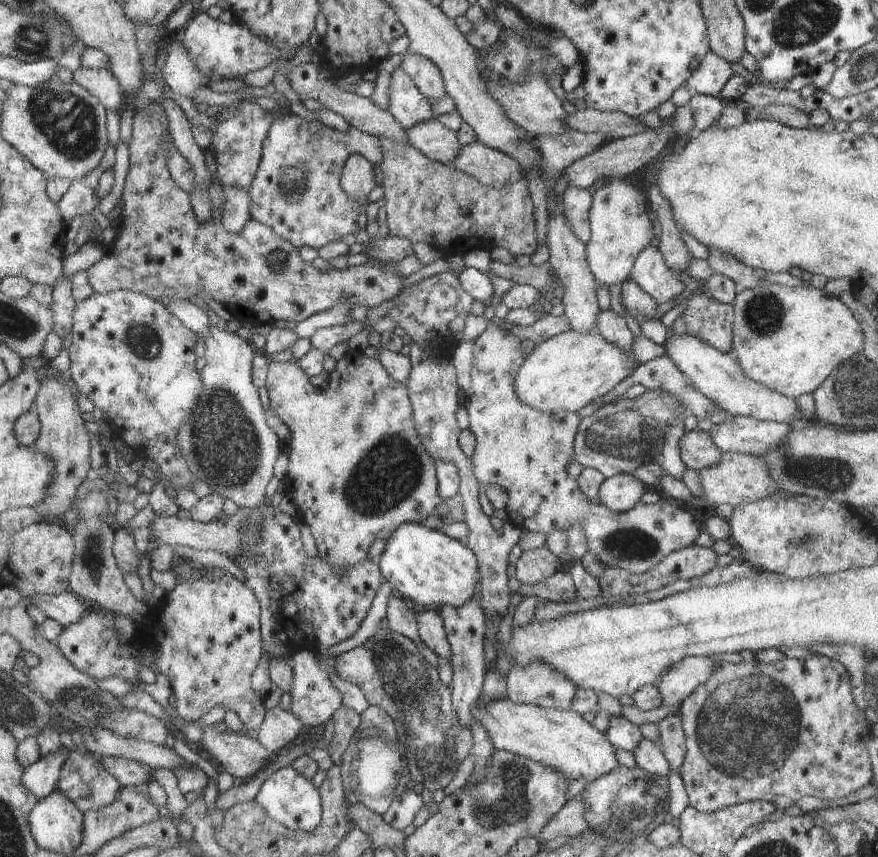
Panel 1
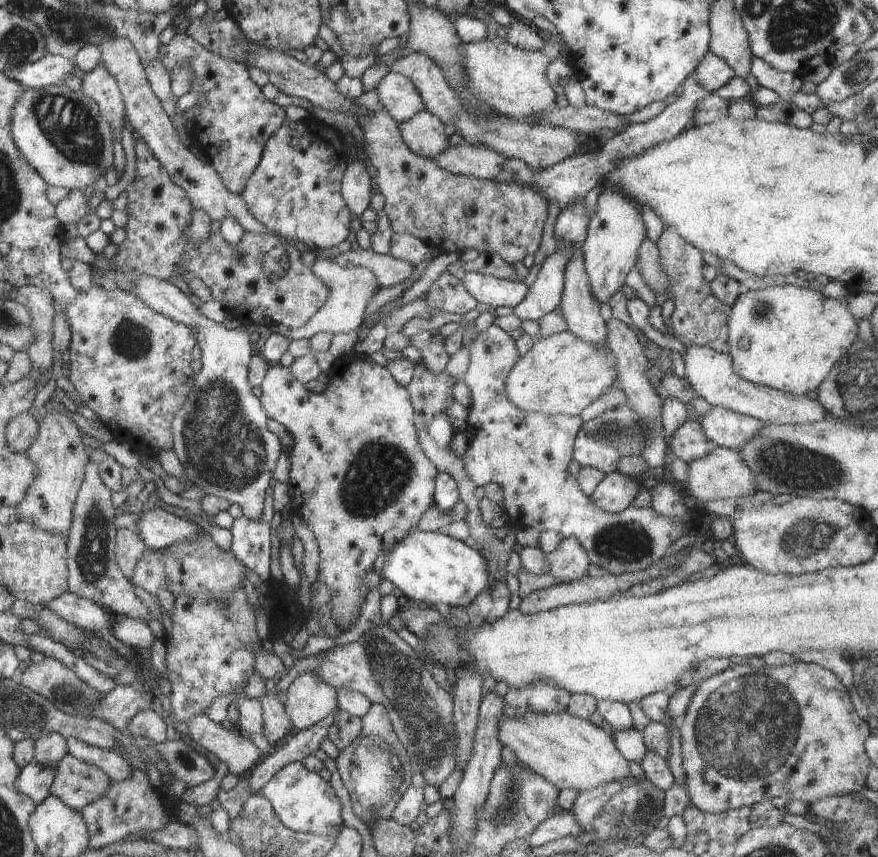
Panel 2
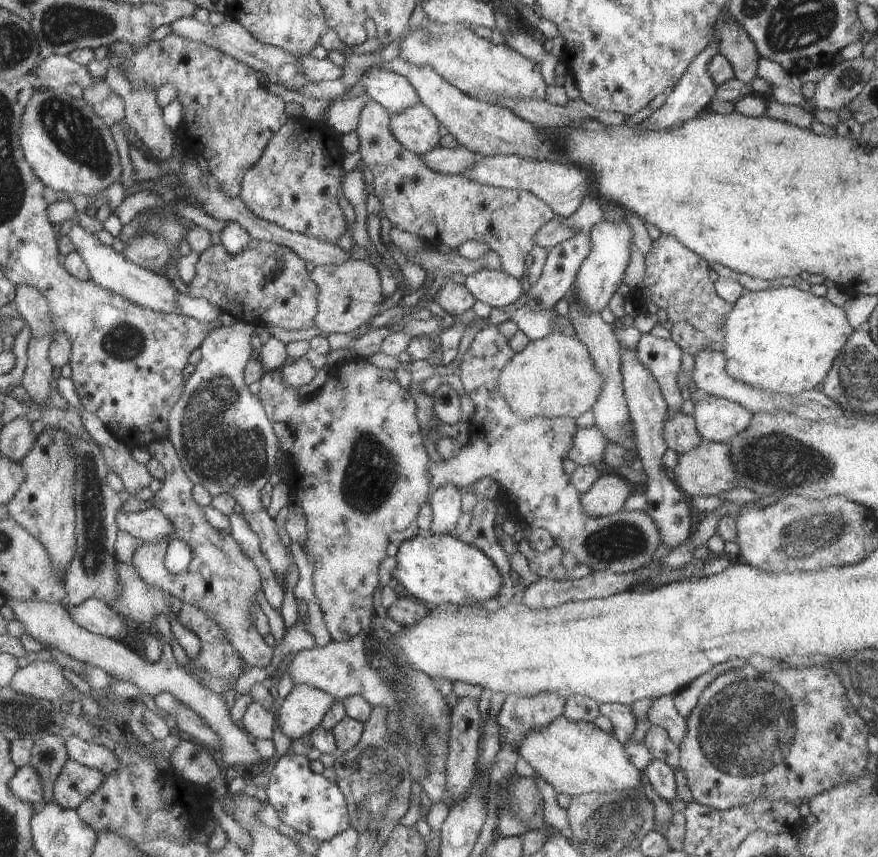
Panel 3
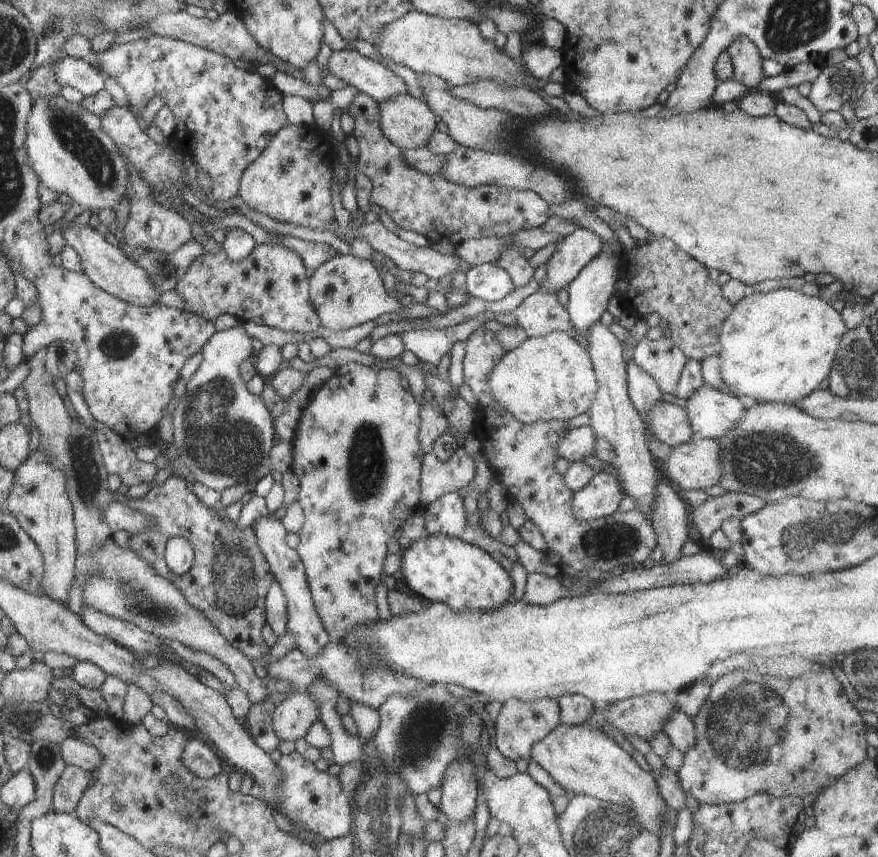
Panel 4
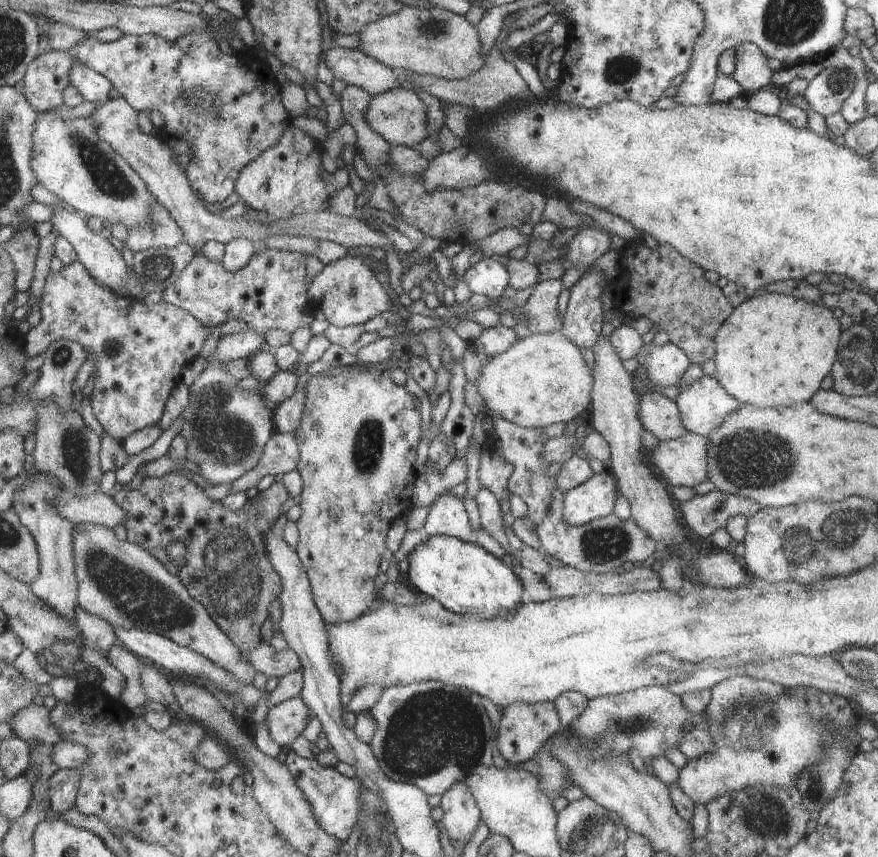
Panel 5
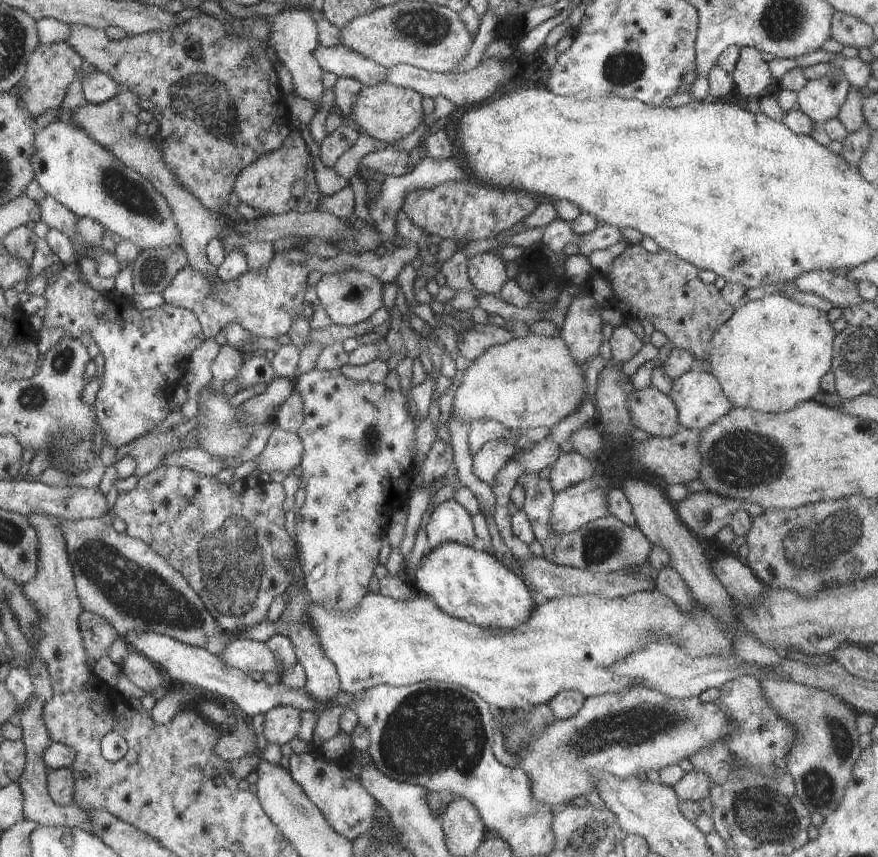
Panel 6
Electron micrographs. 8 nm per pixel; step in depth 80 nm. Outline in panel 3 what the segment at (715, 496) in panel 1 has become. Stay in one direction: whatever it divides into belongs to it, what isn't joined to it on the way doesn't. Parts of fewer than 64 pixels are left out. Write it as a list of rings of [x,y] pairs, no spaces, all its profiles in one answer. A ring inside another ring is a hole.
[[[705,440],[700,442],[696,448],[684,452],[684,454],[678,454],[677,464],[670,471],[670,475],[688,498],[694,496],[717,496],[724,490],[737,488],[736,484],[738,484],[734,480],[736,474],[734,474],[732,462],[730,462],[728,445]]]

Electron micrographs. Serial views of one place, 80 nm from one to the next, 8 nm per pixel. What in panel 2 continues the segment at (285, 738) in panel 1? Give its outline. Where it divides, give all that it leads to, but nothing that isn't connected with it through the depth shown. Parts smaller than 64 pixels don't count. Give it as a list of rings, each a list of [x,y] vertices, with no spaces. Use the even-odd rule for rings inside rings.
[[[271,692],[265,694],[258,699],[263,709],[264,729],[261,733],[272,746],[289,733],[293,732],[290,718],[284,711],[284,705],[281,704],[278,697],[274,697]]]

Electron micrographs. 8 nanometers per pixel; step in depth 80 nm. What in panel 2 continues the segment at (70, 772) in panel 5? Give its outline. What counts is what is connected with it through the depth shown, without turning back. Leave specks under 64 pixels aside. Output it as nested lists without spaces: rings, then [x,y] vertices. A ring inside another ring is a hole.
[[[68,753],[58,764],[50,795],[62,800],[64,806],[80,811],[86,804],[102,798],[110,782],[110,778],[100,768]]]

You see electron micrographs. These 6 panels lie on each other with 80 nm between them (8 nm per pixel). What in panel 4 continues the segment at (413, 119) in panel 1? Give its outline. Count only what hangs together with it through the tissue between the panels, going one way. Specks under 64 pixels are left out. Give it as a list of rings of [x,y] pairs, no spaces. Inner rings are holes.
[[[332,50],[328,73],[344,80],[348,86],[356,87],[377,104],[408,93],[404,80],[384,64],[366,58],[355,50]]]

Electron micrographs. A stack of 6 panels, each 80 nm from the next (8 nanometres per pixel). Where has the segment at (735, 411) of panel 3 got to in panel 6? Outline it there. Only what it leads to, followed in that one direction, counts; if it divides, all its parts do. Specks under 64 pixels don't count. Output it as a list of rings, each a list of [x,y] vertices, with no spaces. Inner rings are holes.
[[[697,366],[684,372],[682,376],[672,379],[673,386],[669,398],[678,410],[678,422],[682,428],[696,431],[706,430],[710,424],[717,422],[734,407],[722,391],[716,378],[708,372],[701,371]]]

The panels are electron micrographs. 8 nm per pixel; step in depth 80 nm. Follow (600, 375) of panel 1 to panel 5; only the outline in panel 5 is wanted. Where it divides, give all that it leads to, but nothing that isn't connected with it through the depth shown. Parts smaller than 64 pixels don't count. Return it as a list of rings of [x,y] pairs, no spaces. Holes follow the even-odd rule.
[[[560,331],[554,333],[537,333],[526,336],[524,339],[519,339],[506,350],[506,352],[500,352],[500,354],[494,354],[490,358],[490,362],[486,362],[486,366],[480,368],[480,378],[478,382],[472,383],[477,388],[478,394],[481,396],[484,404],[484,412],[491,412],[491,416],[501,415],[506,422],[510,424],[516,424],[516,426],[522,426],[522,428],[545,428],[553,424],[563,422],[568,423],[569,421],[583,417],[591,407],[591,391],[593,384],[592,372],[588,368],[582,352],[576,344],[572,344],[568,338],[565,338],[564,335],[560,334]]]

